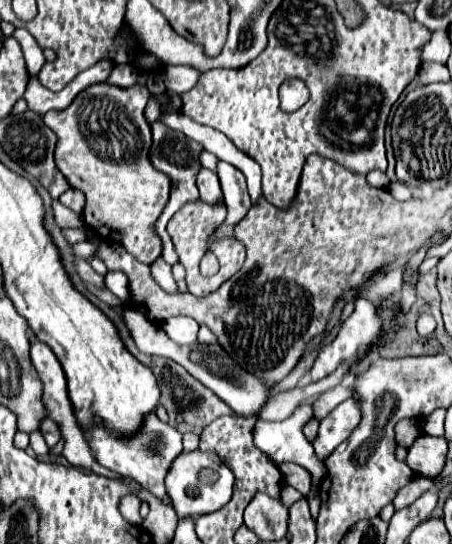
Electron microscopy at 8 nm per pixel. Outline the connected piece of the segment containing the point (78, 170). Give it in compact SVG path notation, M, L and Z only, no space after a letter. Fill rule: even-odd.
M97 83L83 91L79 97L75 97L75 103L71 103L67 111L49 111L43 117L45 125L57 135L55 163L59 171L67 177L71 187L83 191L87 197L83 209L85 227L91 229L103 241L123 245L127 253L131 253L137 261L145 265L151 265L161 257L163 243L155 231L155 221L165 209L171 193L171 179L165 173L157 171L149 161L149 149L153 139L151 125L143 115L149 97L151 93L147 87L135 85L127 91L119 91L119 87L111 87L109 83Z

